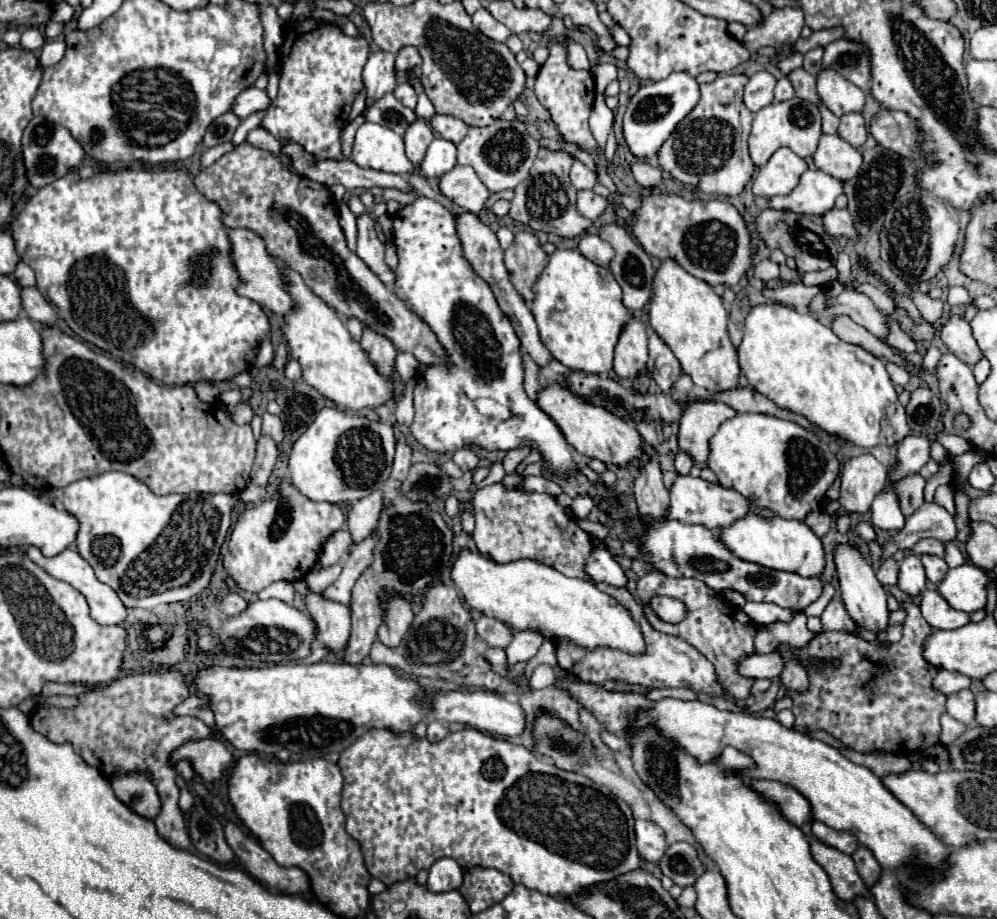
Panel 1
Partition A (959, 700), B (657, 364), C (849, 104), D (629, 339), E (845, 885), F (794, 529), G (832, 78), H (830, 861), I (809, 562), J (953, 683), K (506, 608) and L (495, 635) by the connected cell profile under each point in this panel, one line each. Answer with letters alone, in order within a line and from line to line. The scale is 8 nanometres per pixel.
A
B
C G
D
E H
F I
J
K
L

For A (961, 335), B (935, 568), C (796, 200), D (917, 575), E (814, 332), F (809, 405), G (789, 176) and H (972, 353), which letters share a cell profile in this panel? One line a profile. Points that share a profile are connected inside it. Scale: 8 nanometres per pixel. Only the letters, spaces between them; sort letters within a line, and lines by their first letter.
A H
B
C
D
E F
G

